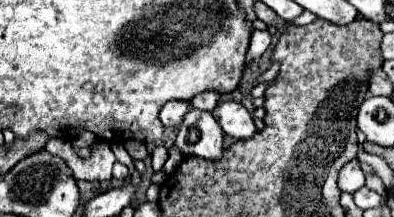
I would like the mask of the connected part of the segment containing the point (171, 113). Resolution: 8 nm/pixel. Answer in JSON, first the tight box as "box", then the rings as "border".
{"box":[160,100,190,126],"border":[[[170,100],[168,104],[162,106],[162,110],[160,110],[160,120],[162,120],[164,126],[178,126],[188,110],[190,110],[190,108],[188,108],[188,102]]]}

